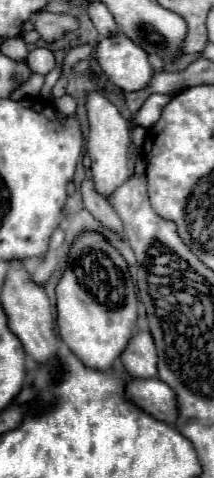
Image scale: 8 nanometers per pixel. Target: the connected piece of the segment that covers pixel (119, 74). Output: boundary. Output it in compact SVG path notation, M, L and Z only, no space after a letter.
M123 34L101 38L95 56L101 70L121 90L145 90L153 78L153 68L149 64L147 52Z

